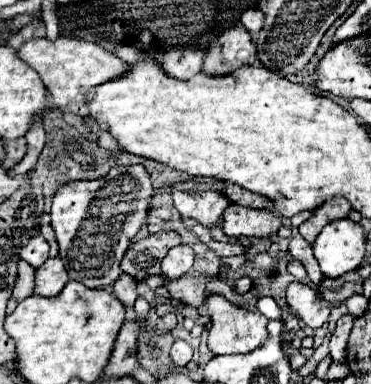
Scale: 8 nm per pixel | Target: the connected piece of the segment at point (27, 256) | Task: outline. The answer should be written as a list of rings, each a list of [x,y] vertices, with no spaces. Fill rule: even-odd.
[[[36,235],[28,241],[26,247],[22,247],[20,251],[20,257],[24,261],[28,261],[34,269],[38,269],[46,259],[48,259],[48,243],[42,235]]]

